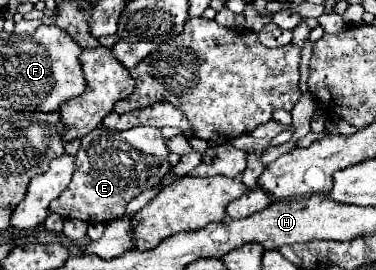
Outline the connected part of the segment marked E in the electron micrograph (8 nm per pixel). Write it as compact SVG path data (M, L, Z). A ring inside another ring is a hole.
M97 127L81 139L77 151L77 169L69 187L51 203L51 213L63 219L81 219L85 223L103 223L119 219L125 205L135 199L145 187L155 187L169 169L169 149L159 129L137 127L117 133L113 129ZM89 151L89 155L87 155ZM145 183L145 185L143 185Z

